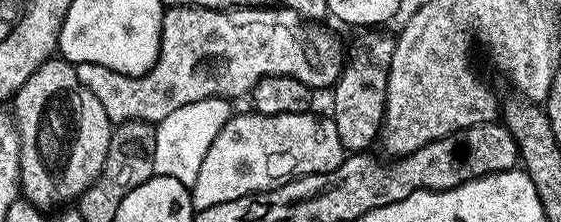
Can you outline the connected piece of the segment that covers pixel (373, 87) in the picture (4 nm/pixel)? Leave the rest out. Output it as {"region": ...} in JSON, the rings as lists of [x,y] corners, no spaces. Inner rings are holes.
{"region":[[[363,31],[349,45],[343,71],[333,86],[335,99],[331,103],[331,118],[337,127],[342,147],[346,152],[366,152],[371,140],[378,138],[383,124],[383,108],[387,98],[387,66],[395,50],[395,37],[387,31]]]}

